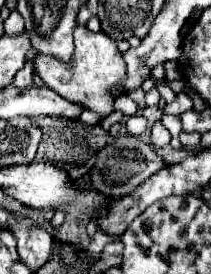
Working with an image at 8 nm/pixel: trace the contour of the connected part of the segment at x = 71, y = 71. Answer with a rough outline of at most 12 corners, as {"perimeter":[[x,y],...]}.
{"perimeter":[[77,24],[67,64],[37,56],[45,84],[99,118],[125,80],[117,42]]}

